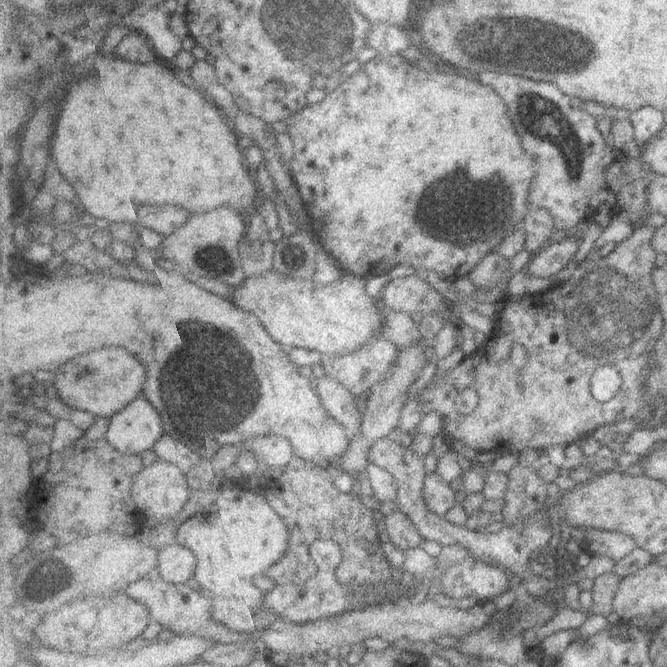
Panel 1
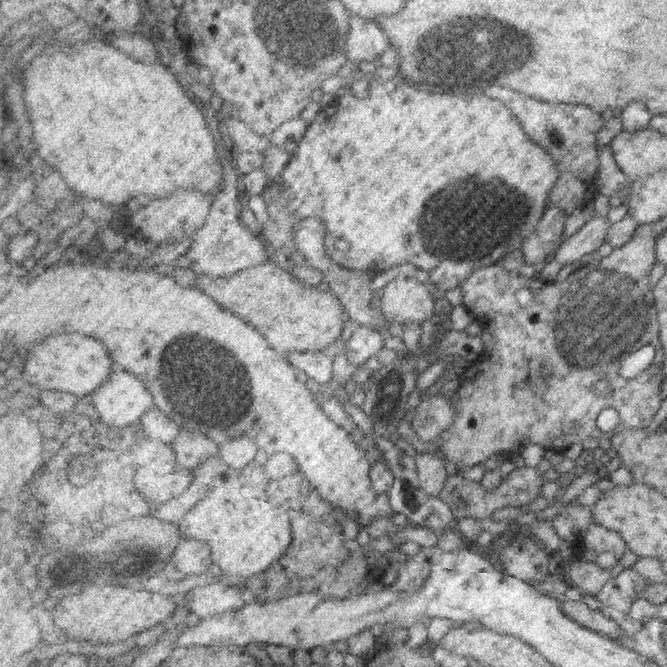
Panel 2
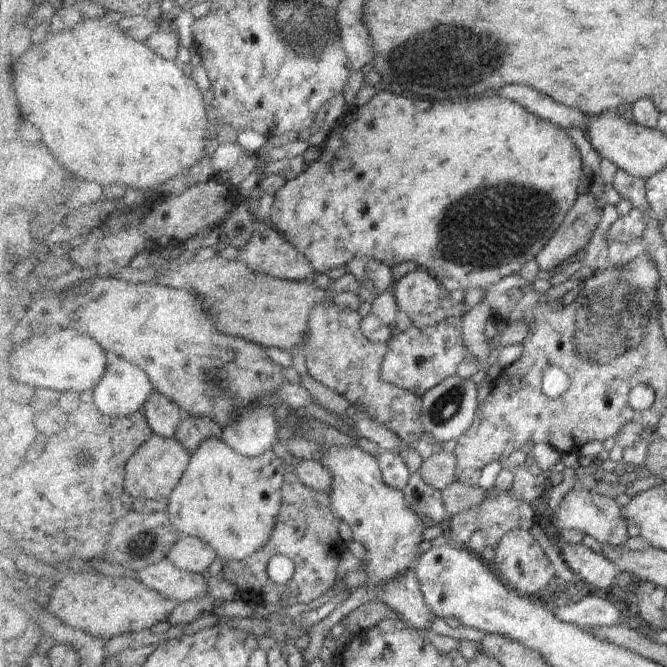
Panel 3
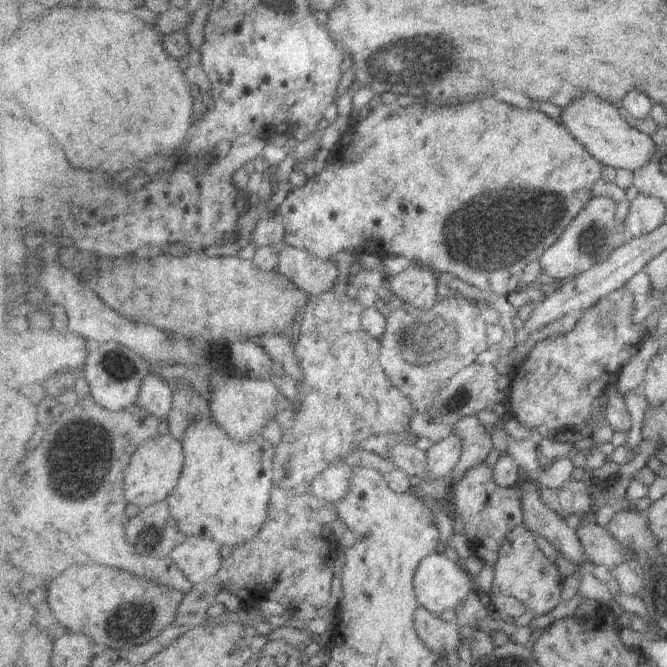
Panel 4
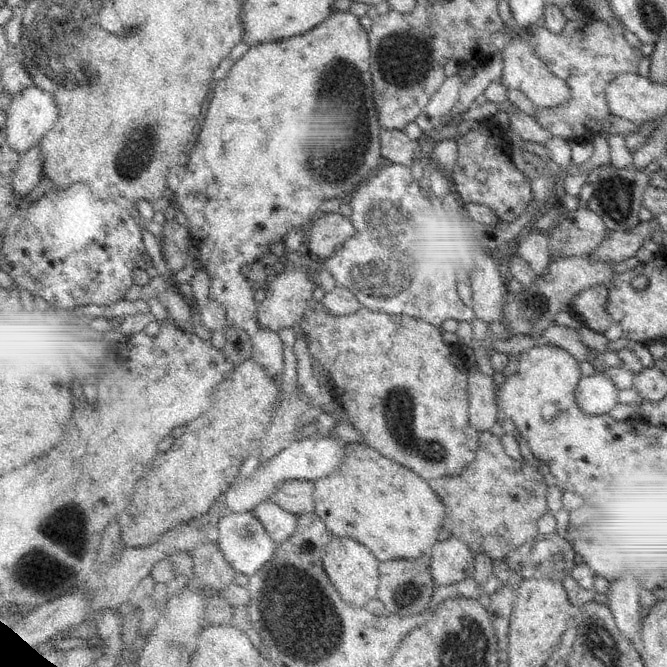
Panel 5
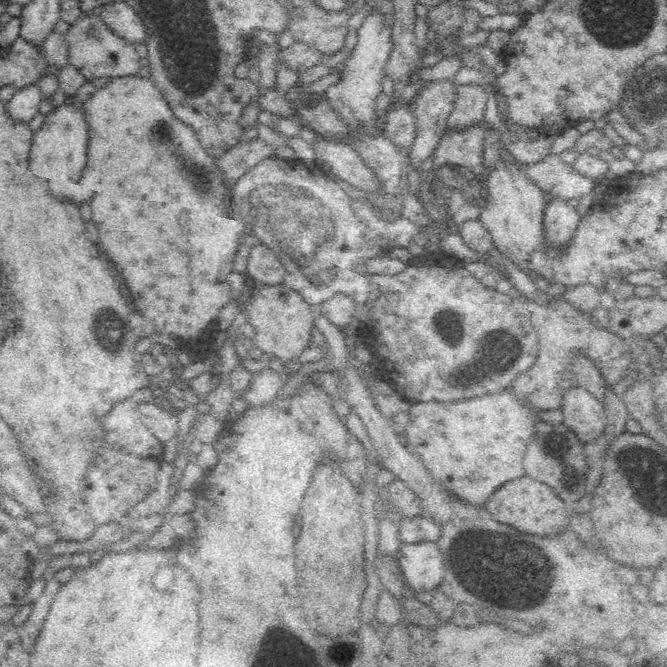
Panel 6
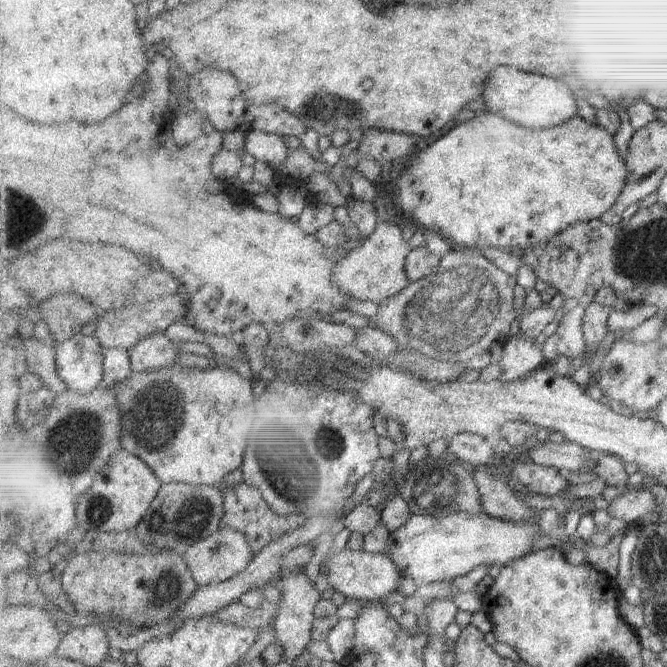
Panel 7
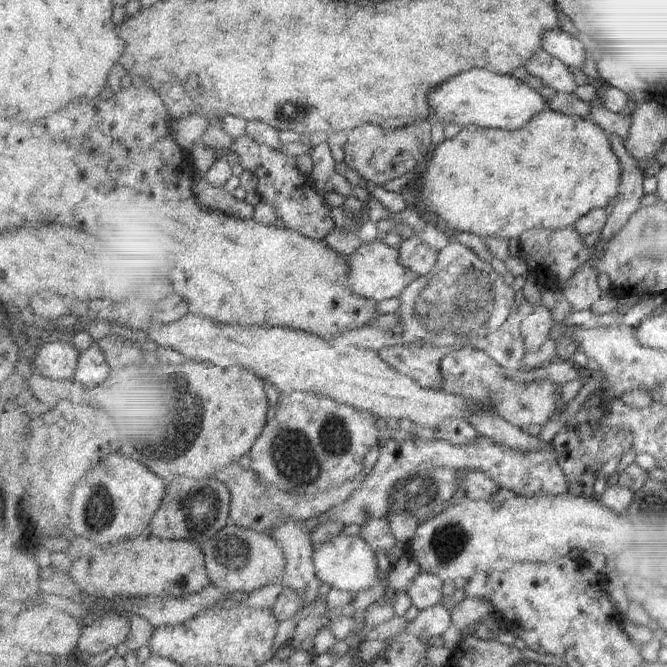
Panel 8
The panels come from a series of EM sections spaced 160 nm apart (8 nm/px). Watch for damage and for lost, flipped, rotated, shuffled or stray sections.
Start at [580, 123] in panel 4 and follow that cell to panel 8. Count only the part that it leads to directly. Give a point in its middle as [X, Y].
[480, 97]

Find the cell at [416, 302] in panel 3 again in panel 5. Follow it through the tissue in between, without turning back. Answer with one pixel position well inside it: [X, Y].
[330, 232]

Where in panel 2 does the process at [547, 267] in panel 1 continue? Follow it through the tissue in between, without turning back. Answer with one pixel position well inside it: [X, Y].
[591, 238]

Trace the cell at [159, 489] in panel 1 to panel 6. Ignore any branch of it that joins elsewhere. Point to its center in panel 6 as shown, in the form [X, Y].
[530, 503]

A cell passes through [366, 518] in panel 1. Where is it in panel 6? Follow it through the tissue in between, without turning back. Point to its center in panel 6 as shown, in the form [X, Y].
[561, 332]

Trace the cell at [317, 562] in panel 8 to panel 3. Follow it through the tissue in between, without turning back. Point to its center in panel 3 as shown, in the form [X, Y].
[457, 584]

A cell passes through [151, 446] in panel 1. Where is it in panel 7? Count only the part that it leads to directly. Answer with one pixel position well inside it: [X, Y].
[80, 362]

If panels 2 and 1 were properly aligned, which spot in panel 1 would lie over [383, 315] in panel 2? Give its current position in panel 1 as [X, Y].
[390, 307]

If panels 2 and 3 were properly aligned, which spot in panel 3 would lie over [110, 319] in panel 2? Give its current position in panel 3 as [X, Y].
[120, 322]

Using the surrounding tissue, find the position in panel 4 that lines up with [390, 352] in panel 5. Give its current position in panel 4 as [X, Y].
[348, 391]

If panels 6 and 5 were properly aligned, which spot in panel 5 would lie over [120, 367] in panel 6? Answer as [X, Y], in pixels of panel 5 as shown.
[148, 205]

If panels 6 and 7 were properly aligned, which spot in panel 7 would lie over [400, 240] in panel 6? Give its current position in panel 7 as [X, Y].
[410, 425]

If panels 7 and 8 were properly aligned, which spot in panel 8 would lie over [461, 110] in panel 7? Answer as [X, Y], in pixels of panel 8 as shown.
[452, 112]

